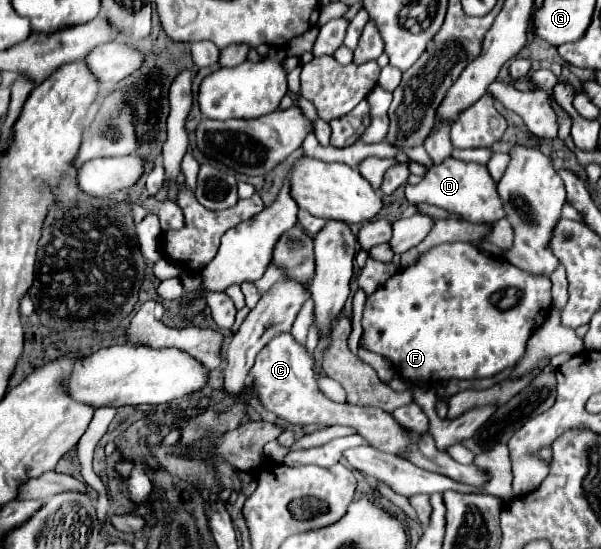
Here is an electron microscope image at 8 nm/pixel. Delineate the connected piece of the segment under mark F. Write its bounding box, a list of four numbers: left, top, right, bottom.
[361,242,551,384]

